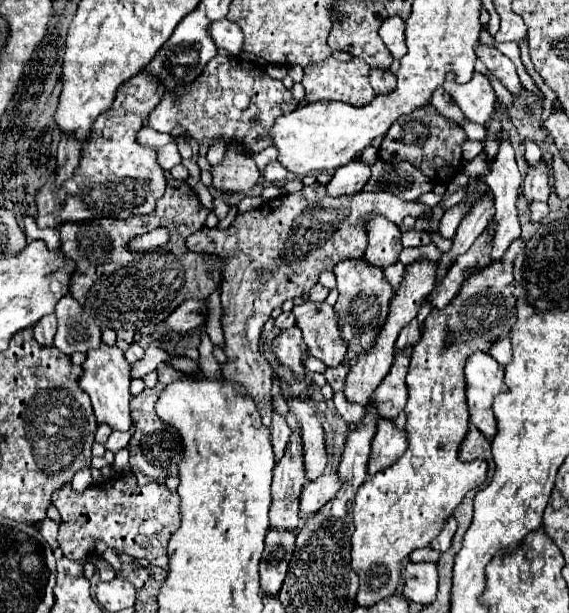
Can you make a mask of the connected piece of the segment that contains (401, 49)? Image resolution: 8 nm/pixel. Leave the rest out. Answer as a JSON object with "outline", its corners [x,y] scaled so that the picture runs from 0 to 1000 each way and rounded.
{"outline":[[[680,28],[666,44],[666,60],[673,64],[677,77],[691,90],[691,96],[705,96],[715,83],[712,77],[712,38],[705,28]]]}

